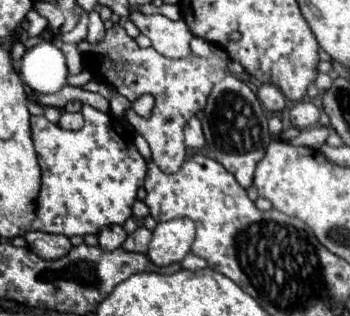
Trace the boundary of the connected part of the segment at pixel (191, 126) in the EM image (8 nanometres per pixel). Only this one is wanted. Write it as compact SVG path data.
M194 116L190 118L190 122L184 128L184 138L186 138L186 146L188 148L202 148L204 146L204 134L202 134L202 126L200 120Z

